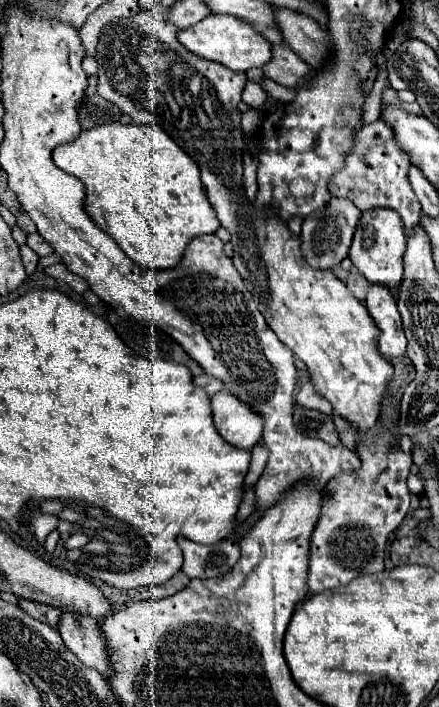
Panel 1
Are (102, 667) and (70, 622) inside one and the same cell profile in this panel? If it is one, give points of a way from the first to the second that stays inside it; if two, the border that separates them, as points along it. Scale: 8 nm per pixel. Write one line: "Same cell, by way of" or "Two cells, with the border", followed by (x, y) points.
Same cell, by way of (82, 653)

